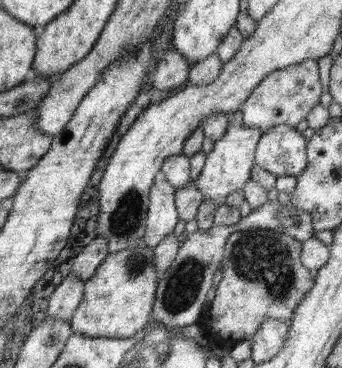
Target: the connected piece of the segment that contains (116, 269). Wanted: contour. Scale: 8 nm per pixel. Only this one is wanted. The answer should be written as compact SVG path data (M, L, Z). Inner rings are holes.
M143 239L131 248L108 254L106 259L96 268L94 275L83 284L83 300L76 308L73 318L69 321L74 334L90 337L107 337L110 339L128 339L140 334L146 323L154 321L152 310L157 290L157 269L153 263L154 252Z

